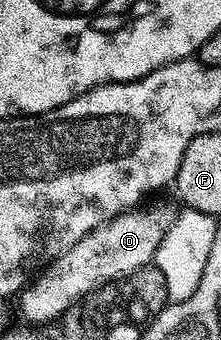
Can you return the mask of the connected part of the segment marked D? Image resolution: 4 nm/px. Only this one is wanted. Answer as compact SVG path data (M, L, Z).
M151 204L148 208L143 207L136 206L121 213L120 216L114 216L102 226L94 228L92 232L85 234L85 238L81 238L81 242L72 246L65 255L59 257L58 260L51 261L46 268L42 269L34 277L33 283L18 293L17 300L23 310L22 319L29 324L50 324L62 317L70 304L94 291L99 285L118 280L120 276L127 276L131 272L146 269L154 261L157 246L161 246L161 238L165 238L169 226L173 226L177 212L167 204Z

